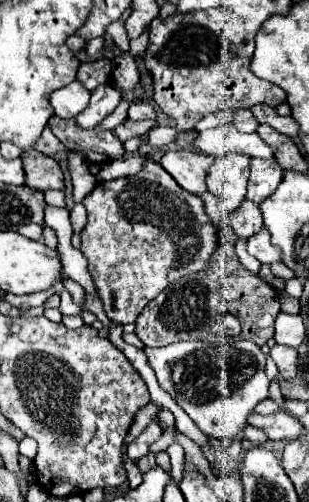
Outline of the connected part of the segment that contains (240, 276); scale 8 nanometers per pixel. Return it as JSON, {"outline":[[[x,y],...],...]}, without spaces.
{"outline":[[[222,243],[214,251],[210,267],[206,271],[178,279],[174,285],[166,287],[154,301],[150,301],[150,305],[146,305],[146,309],[136,319],[136,335],[148,347],[164,347],[176,341],[190,339],[208,339],[214,315],[222,311],[222,289],[226,289],[226,311],[234,313],[242,323],[240,339],[252,339],[260,347],[266,345],[266,341],[274,337],[274,319],[280,313],[278,293],[258,275],[242,267],[234,253],[234,247],[230,247],[228,243]]]}

